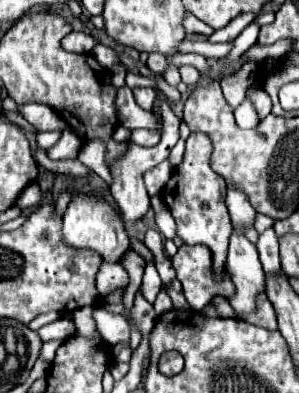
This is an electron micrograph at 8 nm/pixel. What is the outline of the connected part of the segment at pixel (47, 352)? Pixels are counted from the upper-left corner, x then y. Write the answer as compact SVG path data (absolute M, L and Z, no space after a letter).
M49 341L49 343L43 343L41 353L39 353L39 359L43 359L47 365L51 365L57 347L61 347L61 341Z

